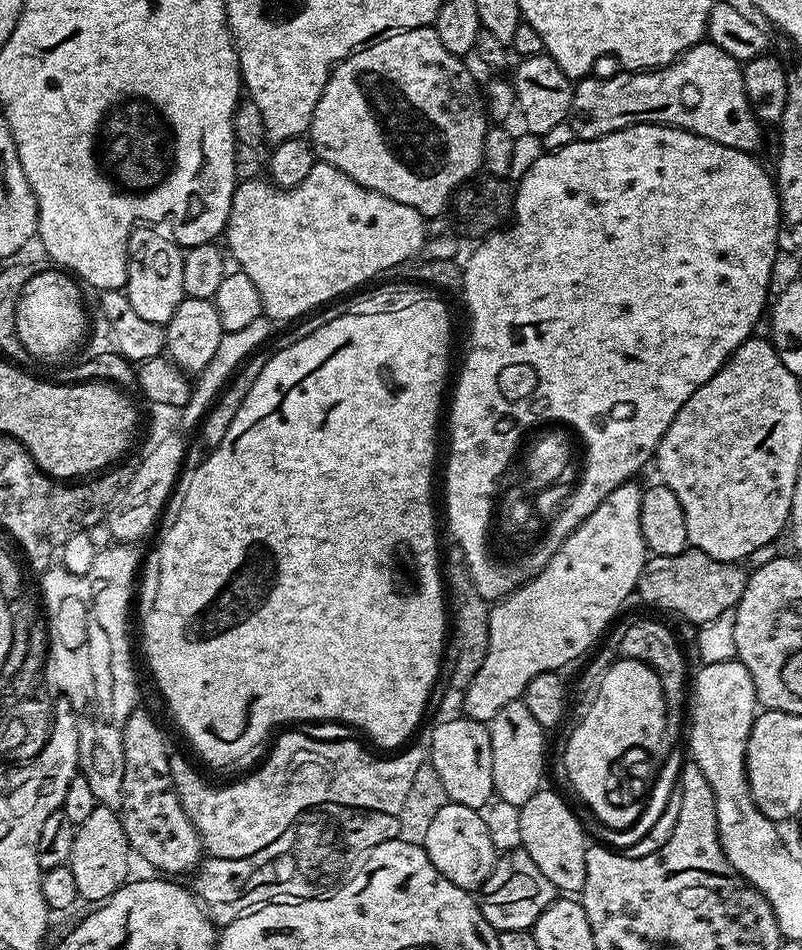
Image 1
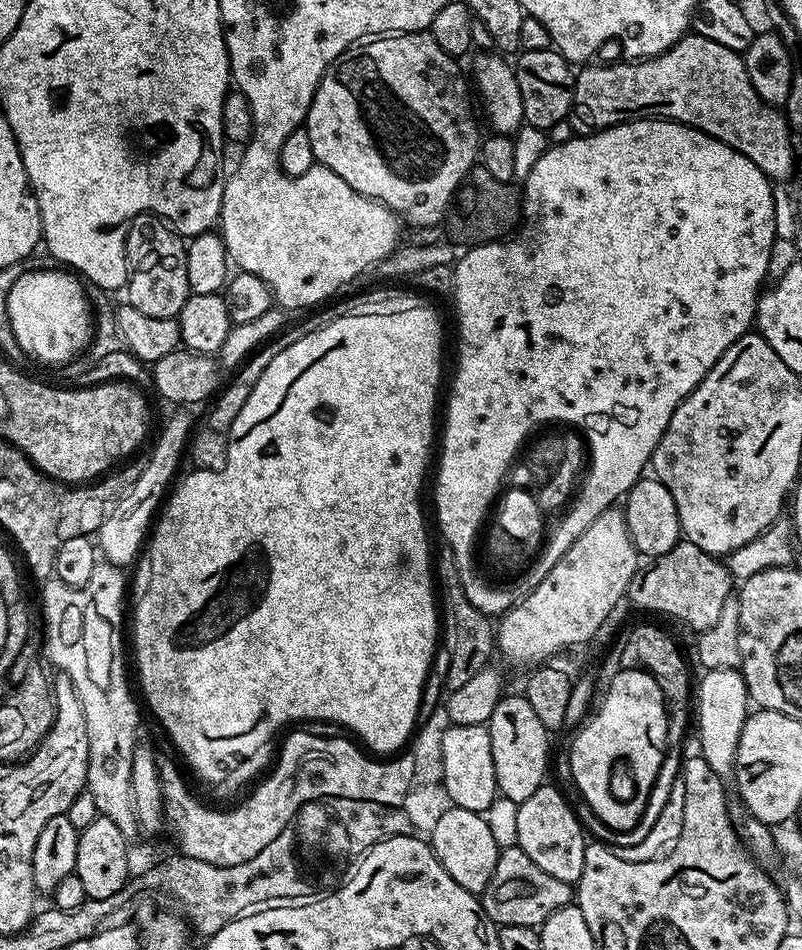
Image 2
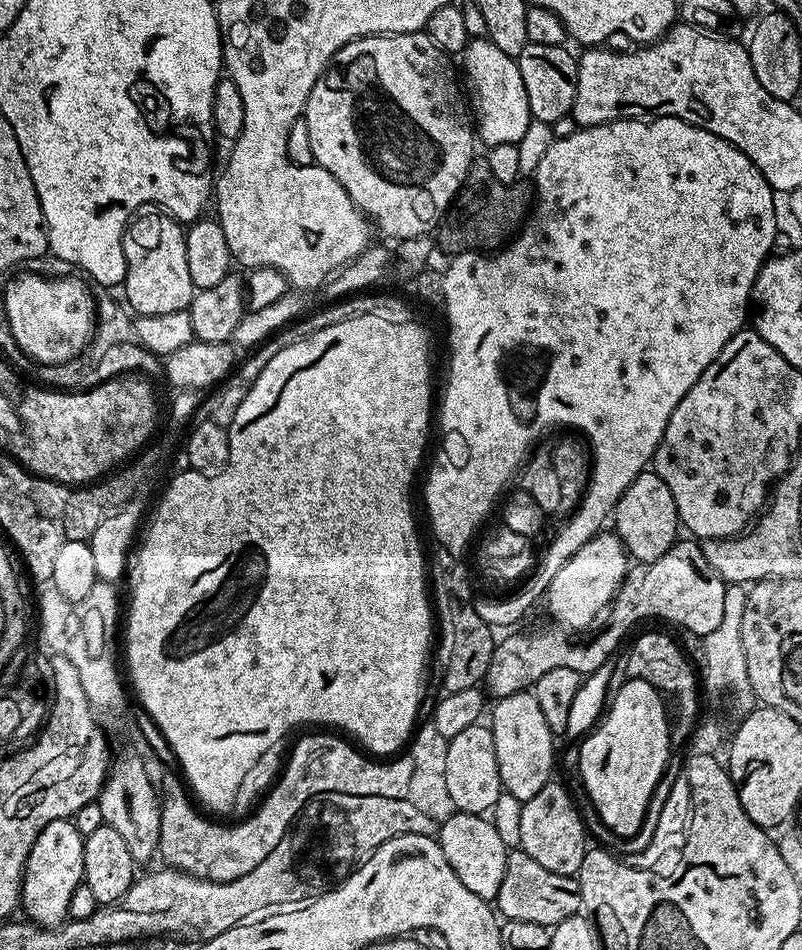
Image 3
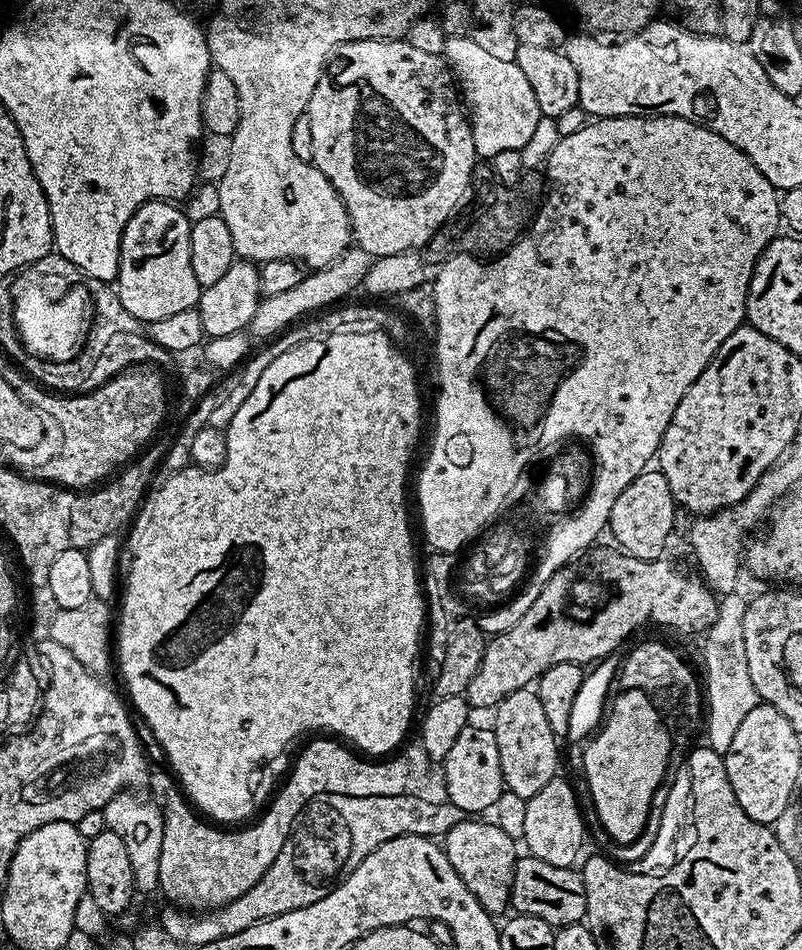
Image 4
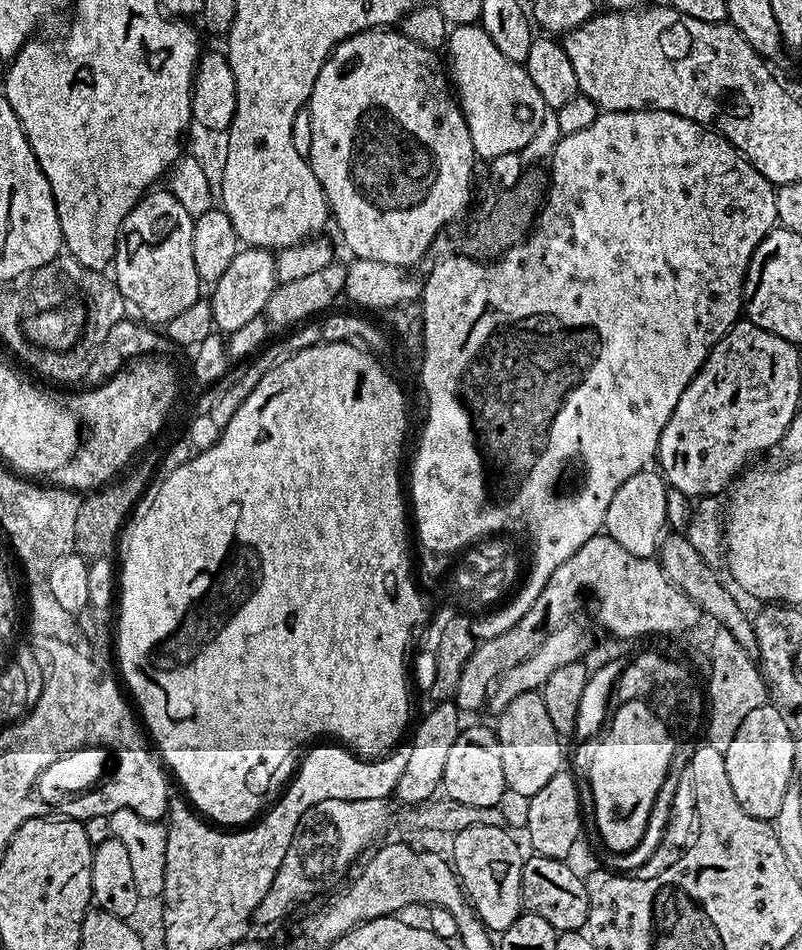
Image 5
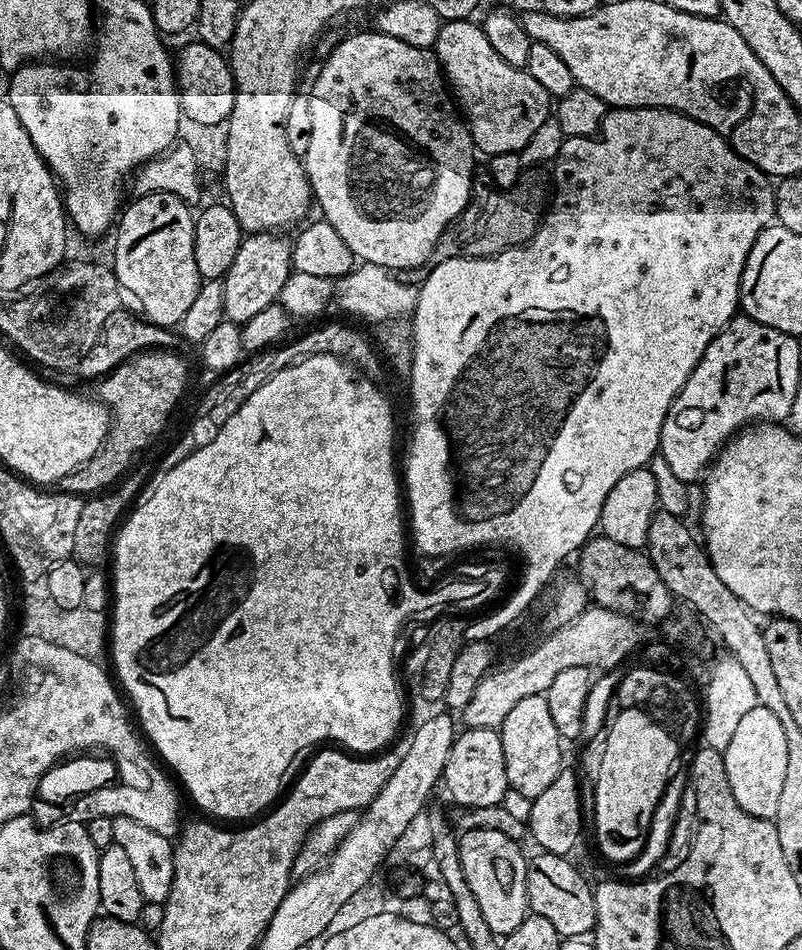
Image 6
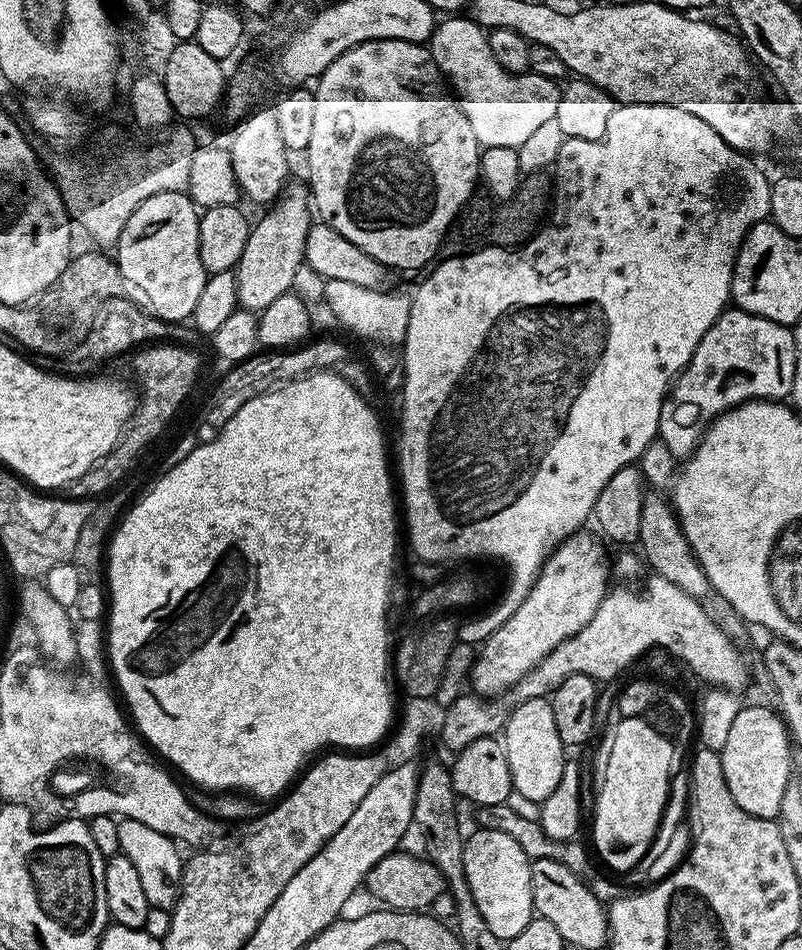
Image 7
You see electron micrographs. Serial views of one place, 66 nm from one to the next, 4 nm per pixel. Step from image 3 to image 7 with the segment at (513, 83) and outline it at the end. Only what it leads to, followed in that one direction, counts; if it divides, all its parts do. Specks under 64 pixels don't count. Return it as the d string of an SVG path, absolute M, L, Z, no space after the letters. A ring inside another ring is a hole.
M452 14L441 19L433 30L430 47L441 73L450 81L451 87L452 84L456 87L455 95L474 129L474 138L478 138L484 148L520 148L530 134L556 118L561 85L531 70L517 74L498 66L485 29L478 27L467 15Z

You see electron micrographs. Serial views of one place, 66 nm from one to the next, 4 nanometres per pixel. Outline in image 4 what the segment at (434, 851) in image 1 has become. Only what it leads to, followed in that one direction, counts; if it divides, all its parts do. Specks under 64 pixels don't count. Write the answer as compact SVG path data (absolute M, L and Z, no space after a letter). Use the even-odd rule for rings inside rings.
M466 818L443 836L442 847L450 866L454 866L470 894L478 898L486 911L499 914L509 907L514 866L518 859L517 841L511 840L495 822L488 821L487 824L484 818Z

